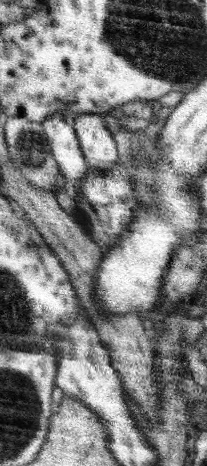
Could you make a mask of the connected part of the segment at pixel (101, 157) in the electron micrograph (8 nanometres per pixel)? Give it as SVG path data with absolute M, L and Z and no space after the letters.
M78 114L71 120L74 124L80 148L90 169L111 171L119 163L117 146L100 114Z

